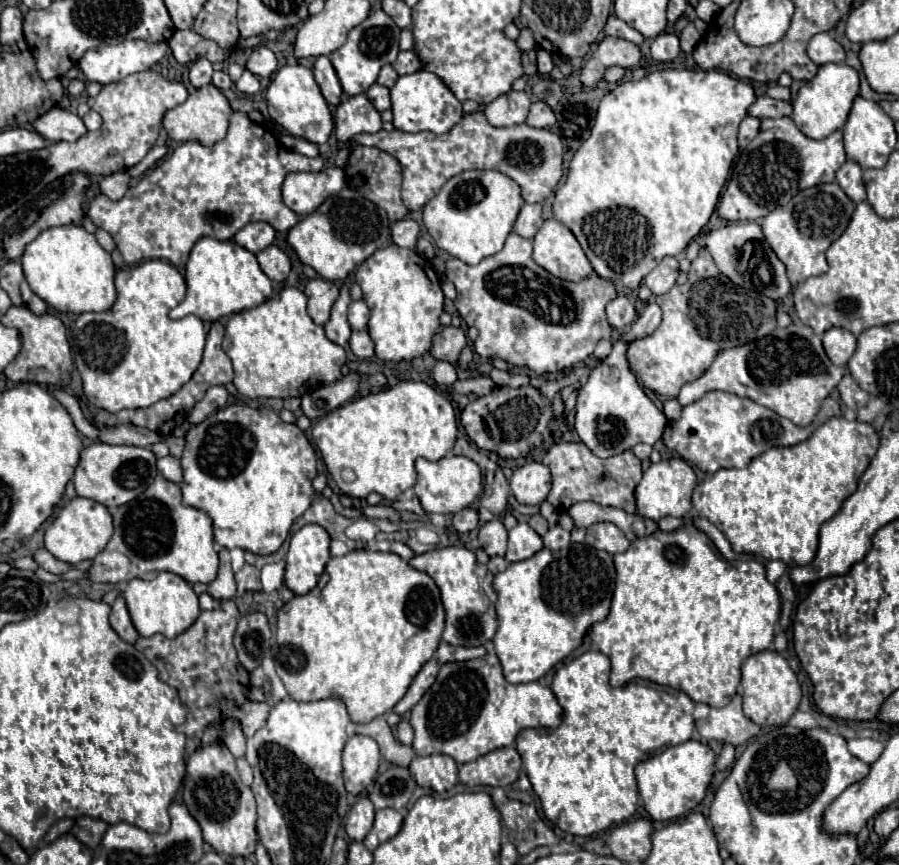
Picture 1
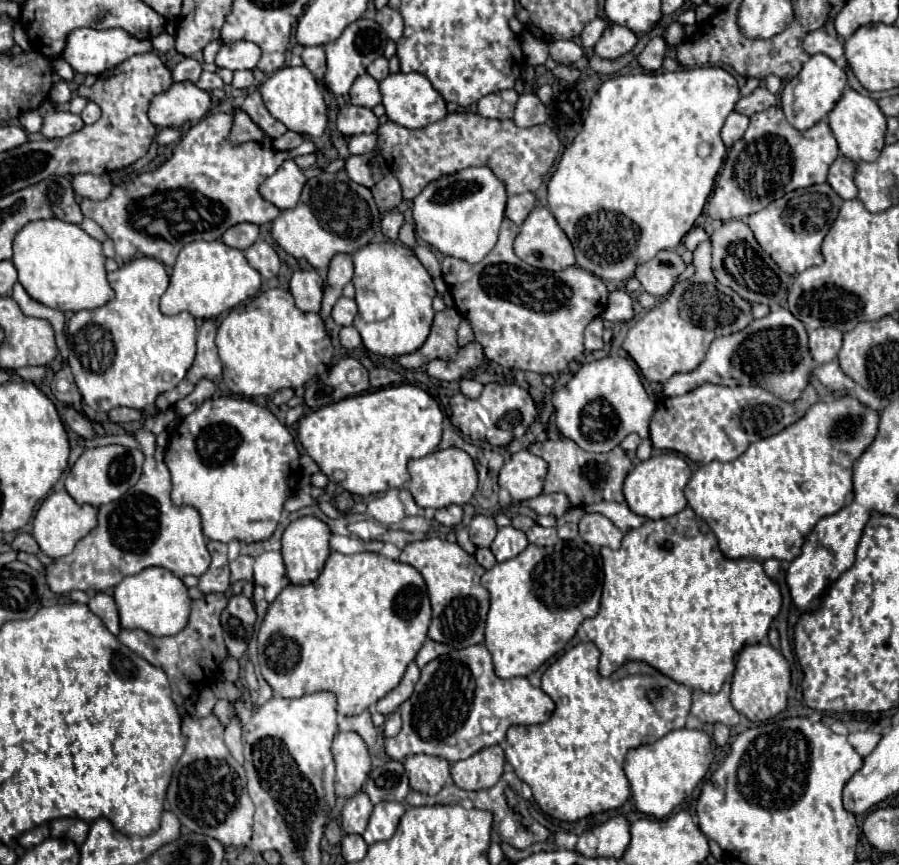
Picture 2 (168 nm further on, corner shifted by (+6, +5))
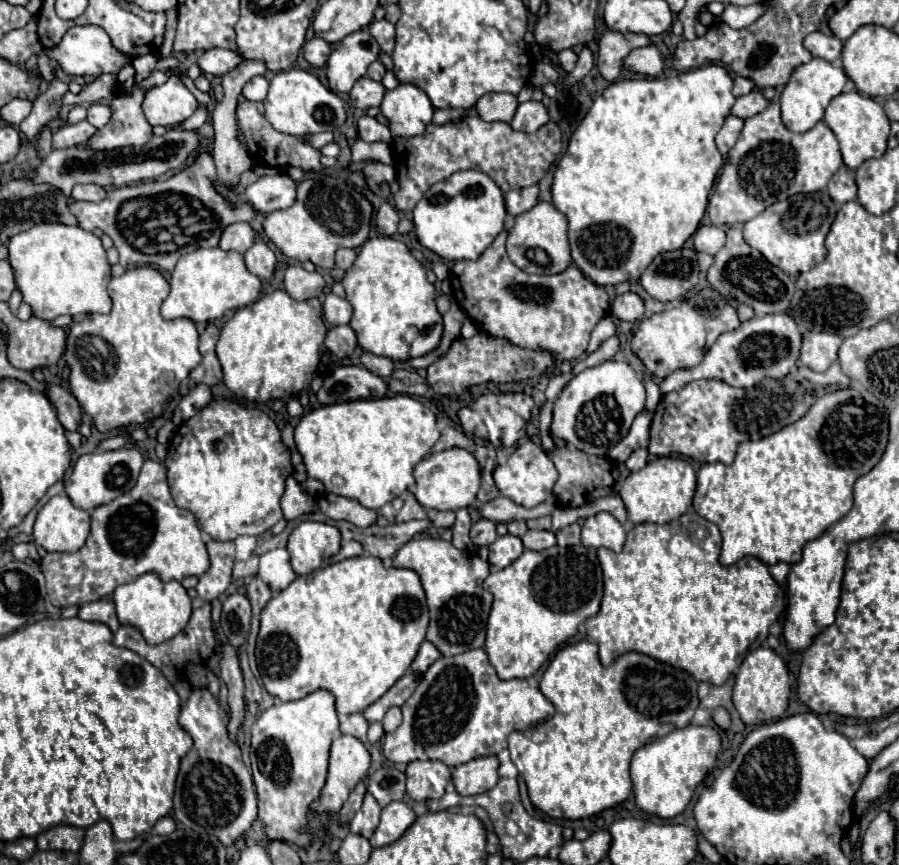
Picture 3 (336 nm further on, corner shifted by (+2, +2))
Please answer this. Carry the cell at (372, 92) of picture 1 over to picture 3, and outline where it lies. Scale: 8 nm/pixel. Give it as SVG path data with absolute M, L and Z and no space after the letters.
M365 76L359 78L349 92L353 106L361 108L361 110L367 110L371 106L379 106L383 100L383 94L385 94L383 84L375 82L371 78L365 78Z

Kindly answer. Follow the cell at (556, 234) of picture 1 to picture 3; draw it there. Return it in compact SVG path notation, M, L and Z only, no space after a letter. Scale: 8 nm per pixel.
M537 202L531 210L515 216L505 248L509 260L529 274L559 274L573 262L567 242L567 218L549 202Z

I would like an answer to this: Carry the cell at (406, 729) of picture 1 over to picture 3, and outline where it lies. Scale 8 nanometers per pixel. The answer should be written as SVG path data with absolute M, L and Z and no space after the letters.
M391 706L391 708L387 710L385 718L383 718L383 728L385 728L385 732L391 732L391 730L395 730L399 724L401 724L401 708L399 708L399 706Z

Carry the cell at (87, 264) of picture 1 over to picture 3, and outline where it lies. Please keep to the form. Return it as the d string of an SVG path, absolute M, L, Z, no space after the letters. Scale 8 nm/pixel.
M37 224L27 232L19 232L9 240L9 264L15 272L17 290L33 310L35 318L53 320L61 314L91 314L111 312L107 284L111 266L107 262L101 240L79 226Z

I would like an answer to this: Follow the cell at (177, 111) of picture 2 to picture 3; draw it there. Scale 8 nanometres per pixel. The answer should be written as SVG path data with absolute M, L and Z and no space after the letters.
M171 74L165 84L145 92L141 108L151 126L173 128L173 126L179 126L195 112L197 100L181 84L179 76Z

